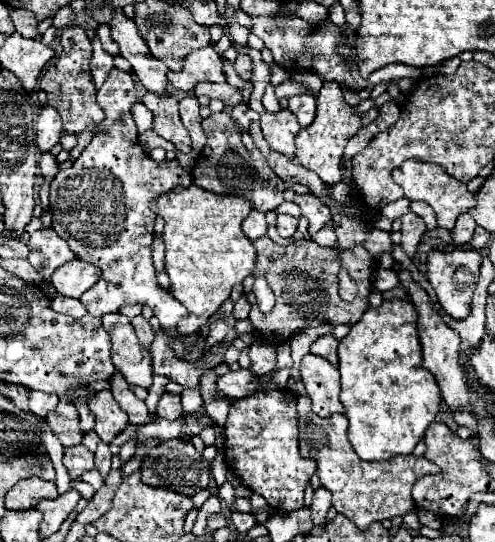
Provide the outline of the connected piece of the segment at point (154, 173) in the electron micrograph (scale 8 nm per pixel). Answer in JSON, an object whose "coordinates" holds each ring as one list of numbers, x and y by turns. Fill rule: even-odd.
{"coordinates":[[113,69,103,87,97,91,97,103,105,111,105,121,95,125,99,129,97,135,81,151,73,167,59,171,59,175,51,181,53,229,67,241,77,259,95,263,103,271,87,299,81,299,91,315,101,317,105,313,117,313,123,305,145,303,153,309,161,327,171,333,177,357,183,361,197,361,203,357,201,347,205,337,199,337,193,349,185,351,183,337,175,333,175,321,187,317,187,311,157,283,151,261,155,213,149,209,151,199,177,185,191,185,191,175,183,171,177,161,155,163,137,143,137,127,131,117,131,105,135,101,137,93,131,75]]}

